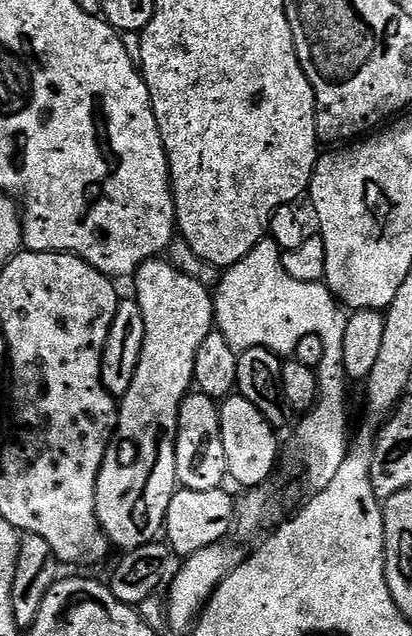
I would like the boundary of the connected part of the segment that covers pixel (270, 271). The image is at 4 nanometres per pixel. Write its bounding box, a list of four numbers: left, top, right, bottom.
[167,235,349,370]

